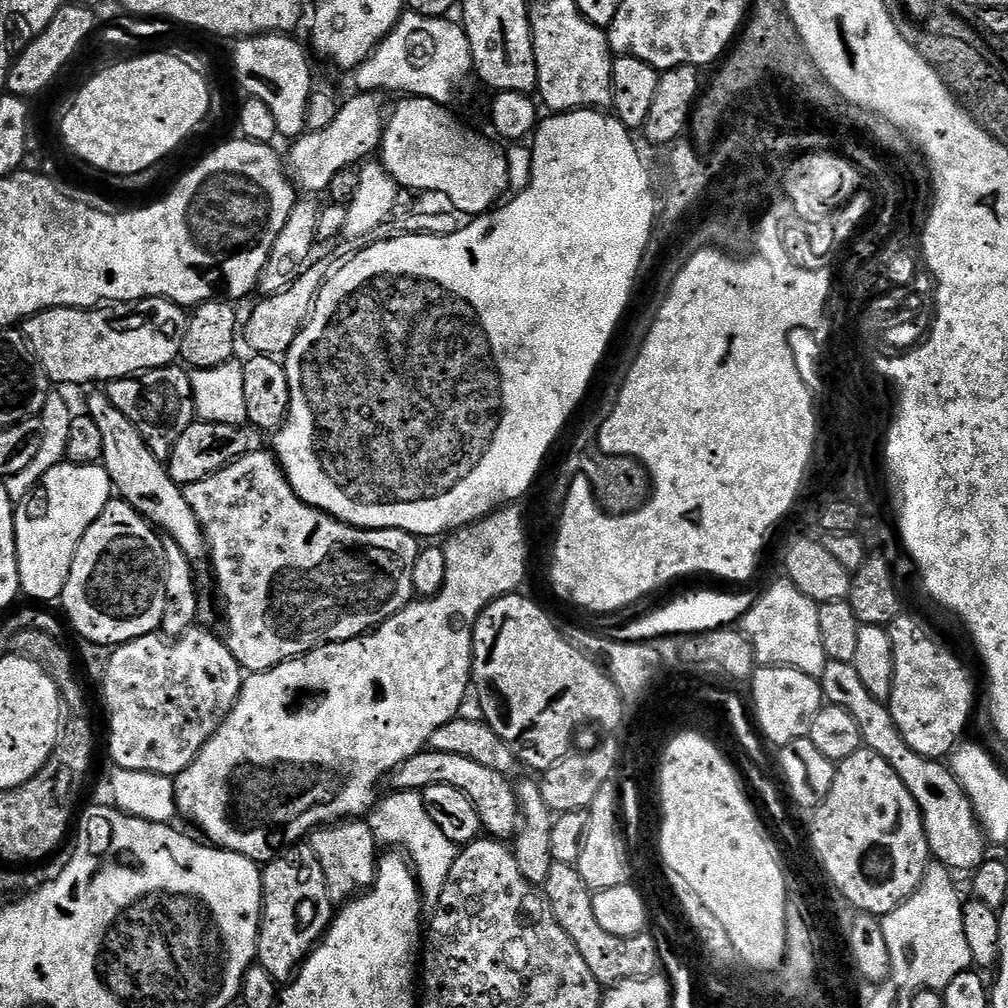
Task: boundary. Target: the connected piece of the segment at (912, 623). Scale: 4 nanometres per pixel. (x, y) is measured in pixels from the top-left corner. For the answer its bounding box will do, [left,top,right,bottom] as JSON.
[886,614,972,761]

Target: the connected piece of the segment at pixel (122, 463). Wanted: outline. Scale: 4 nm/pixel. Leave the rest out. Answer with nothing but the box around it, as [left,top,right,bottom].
[86,390,206,562]

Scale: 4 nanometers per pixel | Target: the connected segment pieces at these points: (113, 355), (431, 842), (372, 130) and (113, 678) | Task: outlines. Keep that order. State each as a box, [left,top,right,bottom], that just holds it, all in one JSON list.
[[22,296,189,384],[366,791,458,902],[286,92,386,194],[104,626,245,778]]

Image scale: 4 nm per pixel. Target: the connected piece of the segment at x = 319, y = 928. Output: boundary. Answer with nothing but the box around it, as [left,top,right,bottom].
[256,843,334,982]

